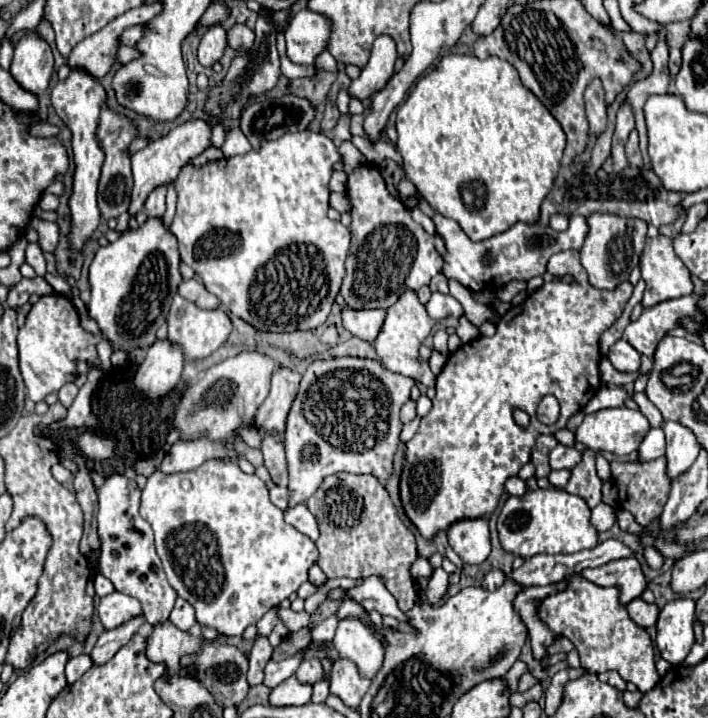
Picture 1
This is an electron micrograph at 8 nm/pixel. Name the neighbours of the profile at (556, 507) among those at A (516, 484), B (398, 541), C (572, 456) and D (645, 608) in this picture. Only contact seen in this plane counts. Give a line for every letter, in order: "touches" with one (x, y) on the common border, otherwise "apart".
A: touches (519, 496)
B: apart
C: apart
D: apart

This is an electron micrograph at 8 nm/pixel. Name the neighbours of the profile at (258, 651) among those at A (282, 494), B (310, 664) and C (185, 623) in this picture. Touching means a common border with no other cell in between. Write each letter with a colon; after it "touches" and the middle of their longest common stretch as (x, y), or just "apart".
A: apart
B: apart
C: apart

